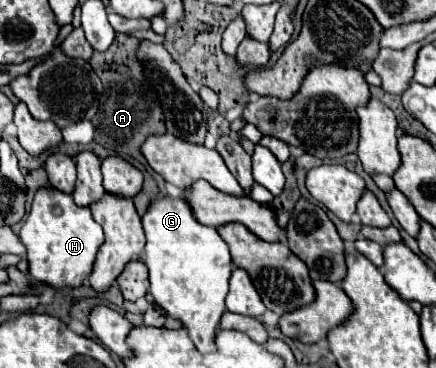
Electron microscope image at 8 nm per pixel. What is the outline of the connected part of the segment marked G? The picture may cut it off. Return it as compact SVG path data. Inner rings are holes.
M183 196L153 198L147 212L141 216L141 222L145 228L145 236L147 236L143 262L149 268L149 282L151 282L149 292L153 294L155 304L161 306L167 316L183 322L183 326L189 330L189 336L193 338L195 346L201 352L215 350L213 336L219 328L219 318L225 312L225 296L229 290L229 276L235 268L235 266L231 266L231 256L229 256L229 248L227 248L225 240L219 236L217 228L203 226L195 220L193 208L189 208L189 202Z

